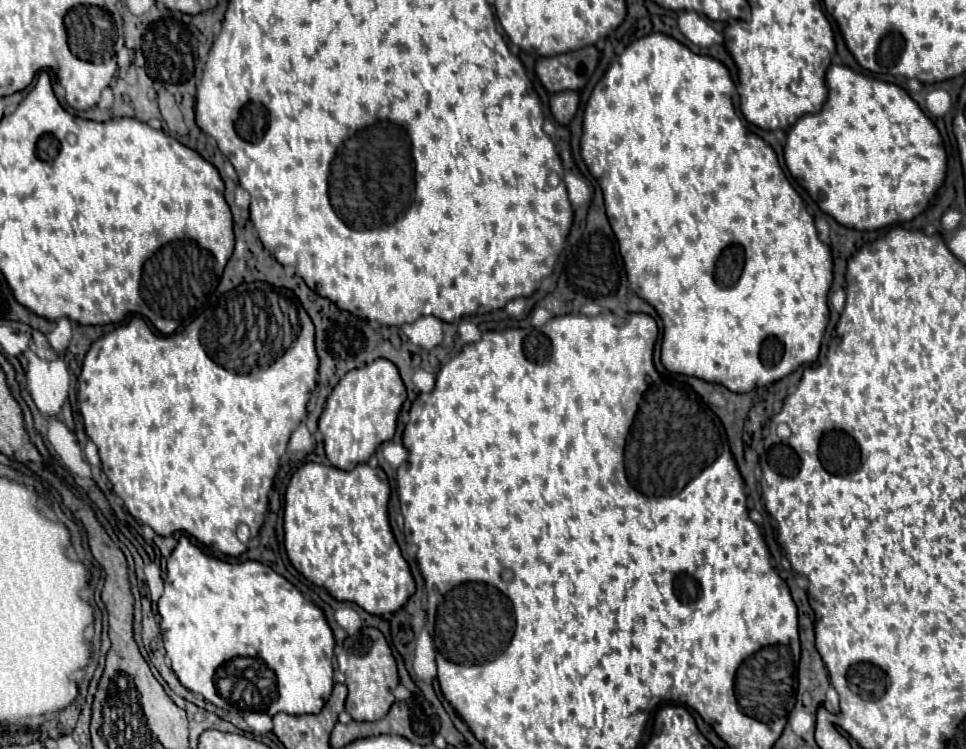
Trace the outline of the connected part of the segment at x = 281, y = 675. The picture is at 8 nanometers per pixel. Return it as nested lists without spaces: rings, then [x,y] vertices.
[[[182,536],[168,558],[168,576],[164,594],[158,600],[162,642],[170,666],[182,686],[202,694],[204,700],[226,710],[230,716],[246,712],[264,712],[274,716],[286,712],[292,716],[318,714],[330,698],[334,636],[322,610],[310,604],[296,586],[276,574],[262,562],[230,564],[206,556],[196,544]]]

